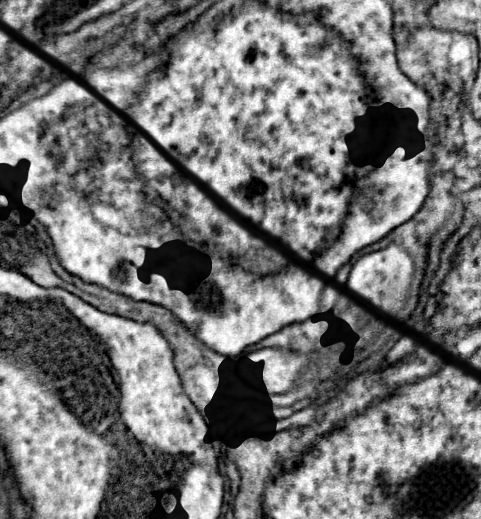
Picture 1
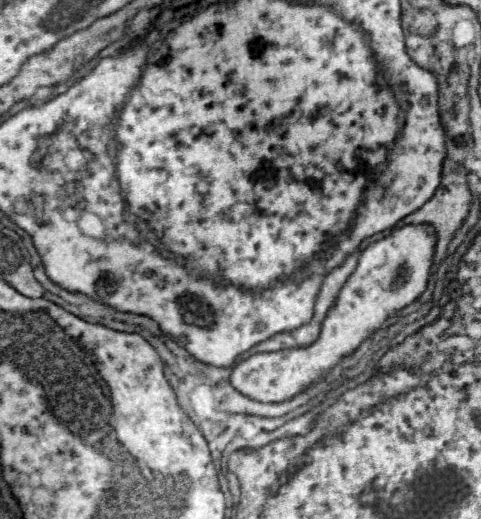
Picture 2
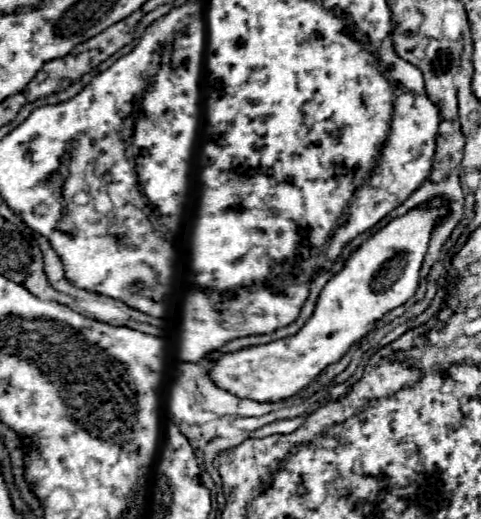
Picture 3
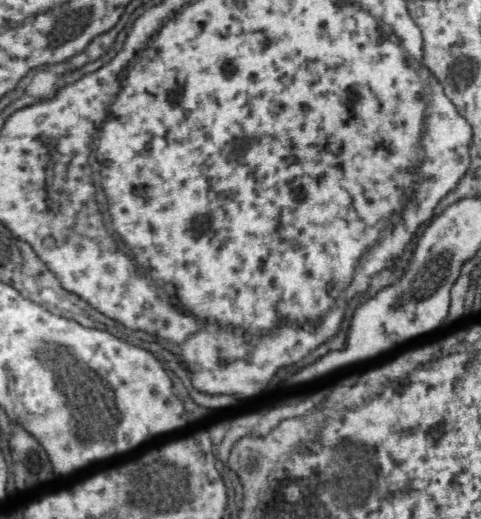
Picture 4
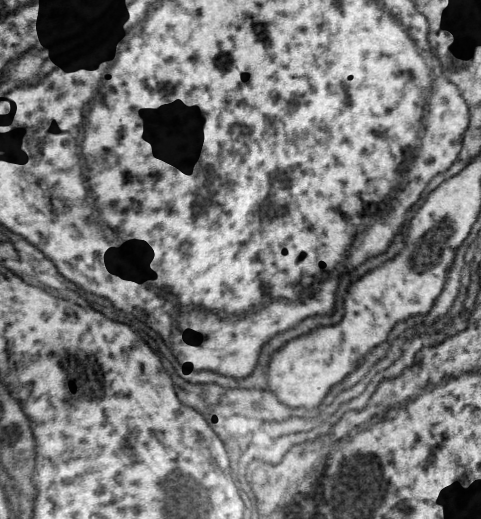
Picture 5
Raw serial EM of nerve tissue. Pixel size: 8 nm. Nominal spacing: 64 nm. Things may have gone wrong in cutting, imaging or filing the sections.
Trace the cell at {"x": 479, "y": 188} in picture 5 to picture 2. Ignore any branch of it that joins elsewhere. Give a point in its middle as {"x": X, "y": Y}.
{"x": 393, "y": 273}

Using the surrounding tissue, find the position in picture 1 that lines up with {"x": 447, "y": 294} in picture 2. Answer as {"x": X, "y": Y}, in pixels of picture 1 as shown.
{"x": 438, "y": 310}

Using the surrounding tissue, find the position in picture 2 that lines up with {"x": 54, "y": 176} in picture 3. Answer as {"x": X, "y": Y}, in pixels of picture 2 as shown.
{"x": 33, "y": 173}

